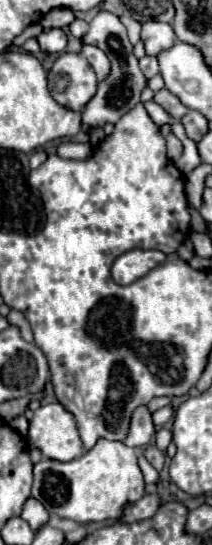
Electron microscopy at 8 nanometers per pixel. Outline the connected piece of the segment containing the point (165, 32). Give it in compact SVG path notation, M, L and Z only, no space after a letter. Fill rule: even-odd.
M149 20L143 24L141 40L145 42L147 54L157 56L157 52L161 52L161 48L171 48L177 42L177 36L175 36L171 24Z

